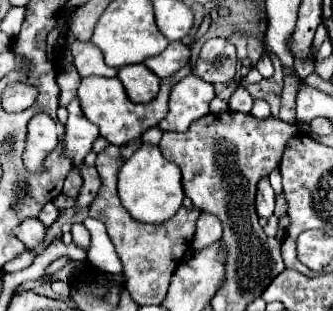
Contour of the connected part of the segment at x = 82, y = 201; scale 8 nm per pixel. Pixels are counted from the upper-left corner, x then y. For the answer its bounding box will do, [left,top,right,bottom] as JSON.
[77,163,101,207]

